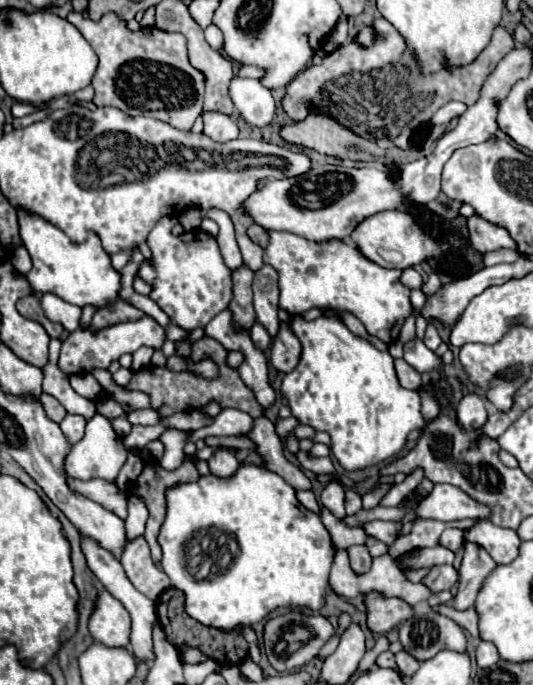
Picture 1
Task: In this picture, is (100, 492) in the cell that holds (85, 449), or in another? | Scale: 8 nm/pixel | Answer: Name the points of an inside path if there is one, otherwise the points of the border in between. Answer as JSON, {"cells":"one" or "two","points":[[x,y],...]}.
{"cells":"two","points":[[66,476],[71,476],[75,479],[80,479],[84,482],[90,482],[91,479],[104,479],[104,482],[111,483],[116,482]]}

